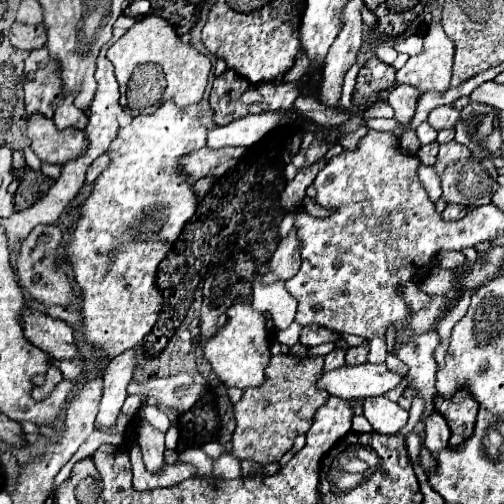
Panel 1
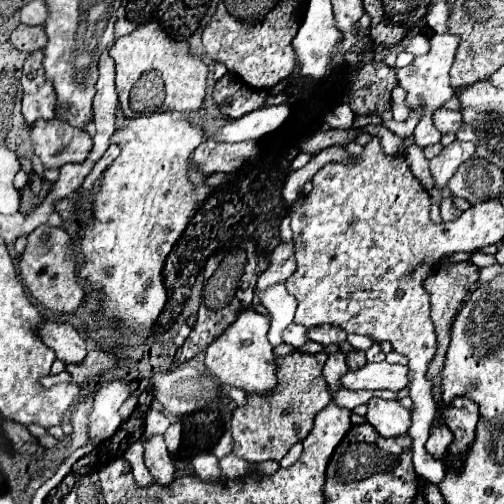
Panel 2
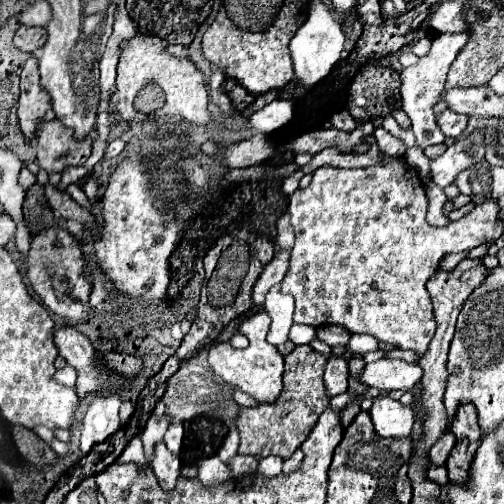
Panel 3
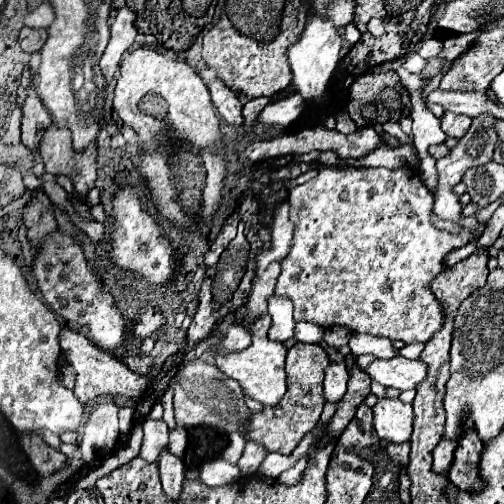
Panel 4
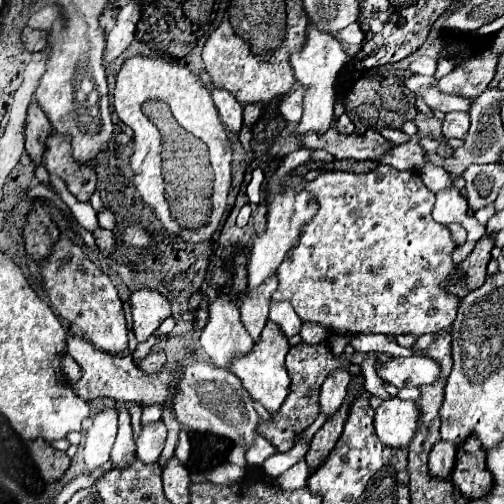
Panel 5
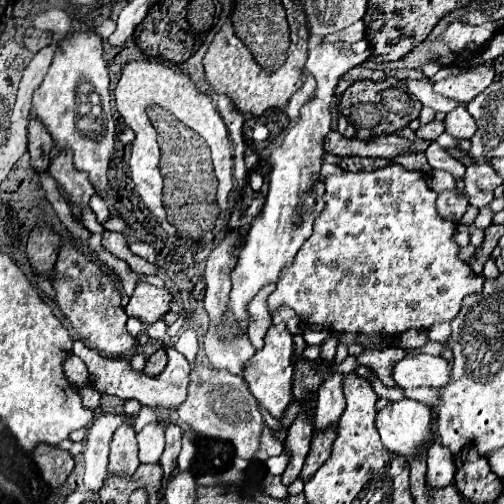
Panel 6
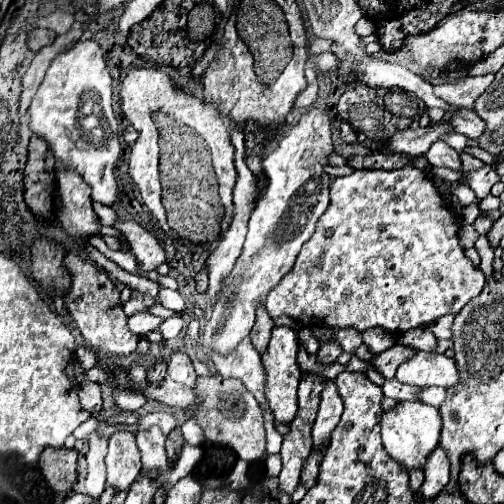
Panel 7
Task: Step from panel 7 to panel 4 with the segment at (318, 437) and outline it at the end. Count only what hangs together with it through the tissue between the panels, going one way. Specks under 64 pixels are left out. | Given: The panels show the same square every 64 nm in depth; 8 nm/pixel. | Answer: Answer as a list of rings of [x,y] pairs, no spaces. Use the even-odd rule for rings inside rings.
[[[330,362],[330,366],[326,368],[326,376],[324,376],[324,398],[328,402],[338,402],[346,392],[346,384],[348,384],[346,364]]]

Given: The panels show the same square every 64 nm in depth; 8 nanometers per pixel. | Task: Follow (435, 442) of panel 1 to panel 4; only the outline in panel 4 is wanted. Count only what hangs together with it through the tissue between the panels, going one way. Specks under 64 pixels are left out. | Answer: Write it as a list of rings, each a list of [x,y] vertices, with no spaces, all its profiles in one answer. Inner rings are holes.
[[[442,438],[436,448],[432,450],[432,456],[434,456],[434,466],[432,470],[438,472],[438,474],[446,474],[450,464],[452,464],[452,456],[454,456],[454,450],[456,450],[456,440],[448,440],[448,438]]]

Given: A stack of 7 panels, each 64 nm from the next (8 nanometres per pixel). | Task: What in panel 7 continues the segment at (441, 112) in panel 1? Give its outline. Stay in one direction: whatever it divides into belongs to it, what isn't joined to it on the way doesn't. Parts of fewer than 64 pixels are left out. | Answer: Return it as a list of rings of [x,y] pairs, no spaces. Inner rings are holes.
[[[458,108],[452,114],[450,124],[452,124],[454,132],[464,134],[468,138],[476,138],[476,136],[480,136],[480,132],[484,132],[484,122],[470,108]]]

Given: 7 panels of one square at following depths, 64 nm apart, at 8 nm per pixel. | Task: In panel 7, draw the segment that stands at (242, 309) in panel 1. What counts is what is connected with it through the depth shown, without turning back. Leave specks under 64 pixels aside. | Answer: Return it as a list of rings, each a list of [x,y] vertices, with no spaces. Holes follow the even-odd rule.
[[[276,326],[272,330],[270,342],[266,352],[262,352],[262,366],[266,372],[266,386],[264,386],[264,396],[268,400],[268,406],[274,414],[274,420],[290,424],[292,416],[296,416],[296,392],[298,392],[298,382],[300,382],[300,368],[296,364],[296,352],[298,352],[298,338],[296,332],[288,326]]]

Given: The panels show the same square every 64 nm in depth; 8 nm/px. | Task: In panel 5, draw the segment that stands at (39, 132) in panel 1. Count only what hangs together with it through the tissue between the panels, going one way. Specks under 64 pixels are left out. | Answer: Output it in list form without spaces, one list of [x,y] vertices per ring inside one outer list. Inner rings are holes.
[[[52,132],[48,136],[48,146],[44,152],[44,164],[50,174],[58,174],[68,190],[82,202],[86,202],[96,190],[96,170],[94,164],[80,164],[72,158],[70,136]]]

